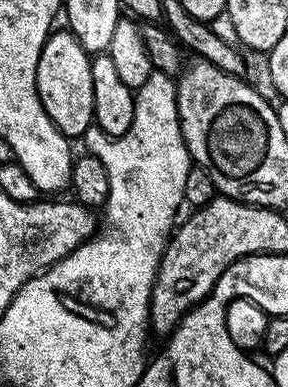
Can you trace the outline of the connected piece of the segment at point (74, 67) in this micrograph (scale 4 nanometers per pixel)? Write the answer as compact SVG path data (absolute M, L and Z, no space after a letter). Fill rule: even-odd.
M67 28L57 29L48 35L46 44L38 60L36 87L42 100L42 108L50 116L50 120L64 133L65 138L75 140L93 125L94 112L94 80L90 80L92 58L78 44L78 40Z

